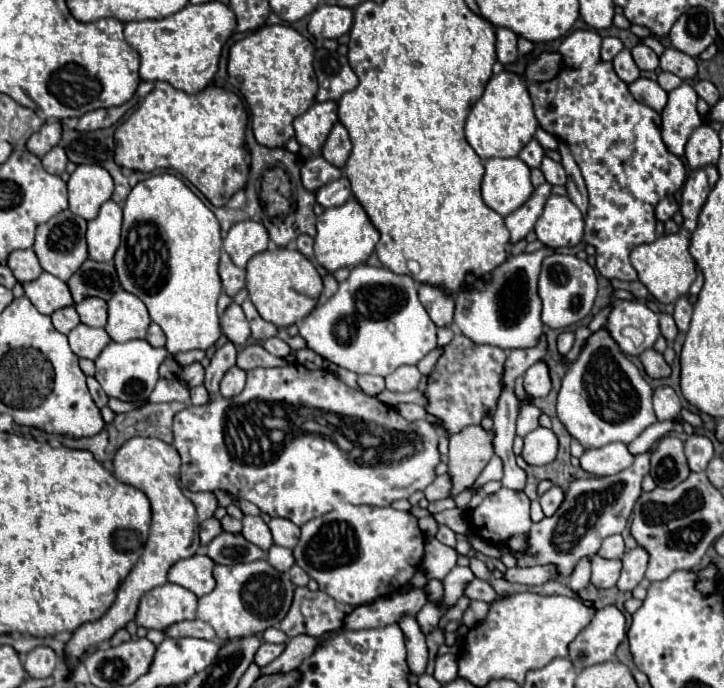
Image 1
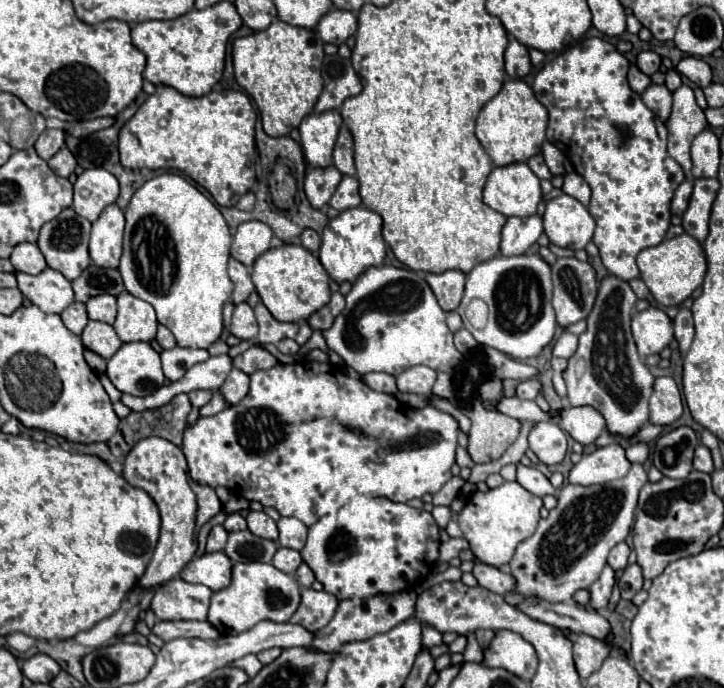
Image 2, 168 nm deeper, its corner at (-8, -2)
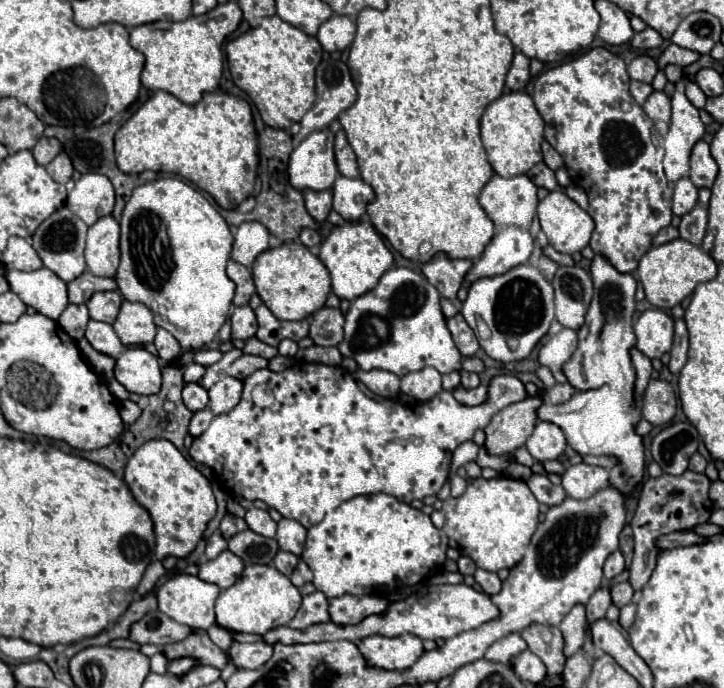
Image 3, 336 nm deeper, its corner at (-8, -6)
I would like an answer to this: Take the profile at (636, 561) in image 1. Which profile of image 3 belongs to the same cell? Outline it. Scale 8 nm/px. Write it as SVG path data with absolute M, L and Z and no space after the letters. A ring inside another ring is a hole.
M619 582L619 584L615 584L615 586L611 588L613 604L615 604L615 606L619 606L619 608L623 608L625 604L629 604L629 602L631 602L633 592L635 592L635 590L631 588L631 584L629 584L629 582Z

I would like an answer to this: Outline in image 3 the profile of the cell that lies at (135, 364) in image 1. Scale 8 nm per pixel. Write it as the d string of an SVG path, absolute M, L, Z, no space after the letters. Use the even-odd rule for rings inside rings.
M129 348L115 362L115 378L129 392L151 396L161 388L161 364L147 348Z

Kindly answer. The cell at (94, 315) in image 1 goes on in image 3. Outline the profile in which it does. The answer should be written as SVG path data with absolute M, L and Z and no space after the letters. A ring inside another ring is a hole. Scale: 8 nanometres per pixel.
M97 292L93 298L87 302L89 316L99 322L113 324L121 306L121 294L119 292Z

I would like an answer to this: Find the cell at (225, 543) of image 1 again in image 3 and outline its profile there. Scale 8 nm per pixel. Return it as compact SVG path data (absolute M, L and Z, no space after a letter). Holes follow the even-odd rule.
M245 530L239 532L239 536L231 536L229 550L235 552L235 556L243 560L243 564L273 564L279 546L273 538L265 538L261 534Z

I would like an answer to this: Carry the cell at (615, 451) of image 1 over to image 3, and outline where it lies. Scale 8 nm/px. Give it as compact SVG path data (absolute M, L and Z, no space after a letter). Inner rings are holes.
M583 462L577 466L569 466L561 478L565 492L571 498L589 498L595 492L611 486L609 472L605 468L589 466Z

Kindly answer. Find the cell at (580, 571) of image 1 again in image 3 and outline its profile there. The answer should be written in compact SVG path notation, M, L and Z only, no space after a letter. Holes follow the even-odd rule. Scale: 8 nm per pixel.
M575 604L575 608L571 608L571 612L563 618L563 624L559 624L559 630L565 636L565 656L573 656L577 650L581 650L583 640L585 640L585 606L583 604Z

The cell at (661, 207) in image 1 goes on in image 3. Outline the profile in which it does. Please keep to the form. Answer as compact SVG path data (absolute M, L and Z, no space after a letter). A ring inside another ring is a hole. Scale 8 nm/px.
M681 178L675 184L675 192L673 192L673 214L683 216L687 212L691 212L691 208L697 204L697 188L695 184L691 184L689 178Z

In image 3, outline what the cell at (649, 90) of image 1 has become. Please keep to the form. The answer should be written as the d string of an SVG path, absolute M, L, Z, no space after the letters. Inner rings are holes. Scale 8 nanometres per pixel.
M653 92L647 98L647 102L643 104L643 110L653 120L657 132L661 136L665 136L667 130L669 130L669 120L671 120L671 100L669 100L669 96L665 92Z

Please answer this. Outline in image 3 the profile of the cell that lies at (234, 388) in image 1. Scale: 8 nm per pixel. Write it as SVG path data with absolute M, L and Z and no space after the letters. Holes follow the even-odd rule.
M225 374L217 384L213 384L209 388L209 408L211 408L211 412L215 416L229 412L231 408L235 408L235 404L239 404L241 392L243 392L243 382Z

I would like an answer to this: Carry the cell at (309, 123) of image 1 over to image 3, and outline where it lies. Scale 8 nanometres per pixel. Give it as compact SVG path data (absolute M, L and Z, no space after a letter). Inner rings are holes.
M315 130L291 152L289 182L299 190L327 190L337 178L333 156L335 134L331 130Z

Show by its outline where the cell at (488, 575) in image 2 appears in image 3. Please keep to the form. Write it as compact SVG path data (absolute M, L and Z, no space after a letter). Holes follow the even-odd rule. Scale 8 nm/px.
M477 568L475 574L473 574L473 578L483 588L483 592L487 592L491 596L495 596L495 594L501 592L501 580L499 580L499 576L495 572L487 572L487 570Z

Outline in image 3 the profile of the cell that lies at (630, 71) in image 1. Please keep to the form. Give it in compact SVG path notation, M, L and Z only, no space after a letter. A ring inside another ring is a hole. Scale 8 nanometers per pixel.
M631 80L631 96L635 98L635 102L641 106L645 100L647 100L647 96L653 92L653 88L651 88L651 84L643 84L643 82L637 82L637 80Z

